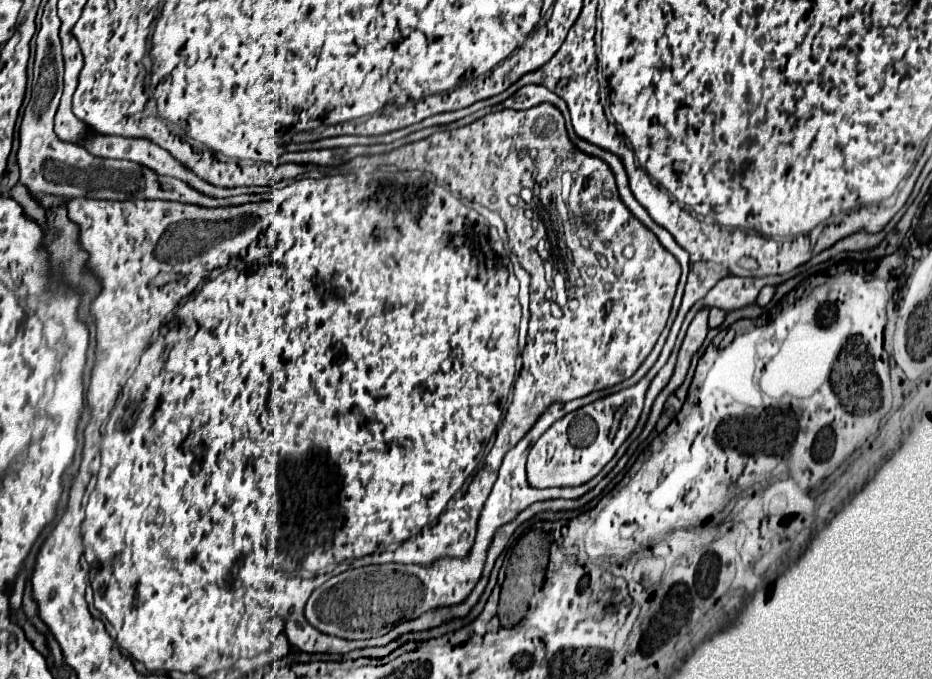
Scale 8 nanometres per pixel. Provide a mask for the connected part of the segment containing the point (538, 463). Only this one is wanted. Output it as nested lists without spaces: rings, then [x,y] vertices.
[[[668,338],[662,348],[660,358],[652,366],[652,370],[646,374],[646,380],[642,378],[638,384],[634,384],[630,388],[624,388],[610,396],[598,398],[596,402],[586,404],[580,410],[574,410],[574,412],[566,414],[562,420],[558,420],[556,424],[552,424],[530,450],[528,464],[526,464],[528,482],[532,482],[532,486],[536,486],[536,488],[548,488],[548,486],[578,486],[578,484],[584,484],[590,478],[594,478],[612,460],[612,456],[616,454],[620,444],[634,430],[634,426],[640,418],[640,412],[642,412],[646,388],[648,388],[650,380],[656,376],[656,372],[666,364],[672,348],[674,348],[674,338]]]

